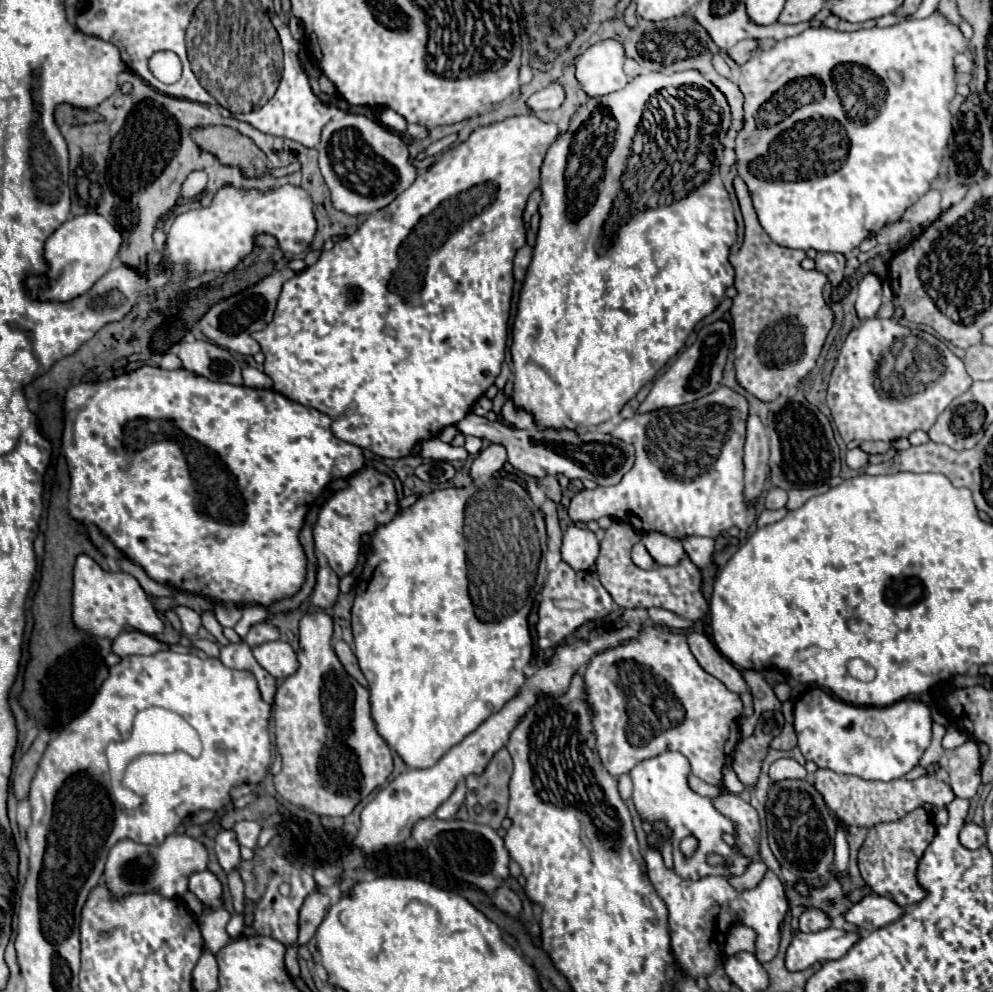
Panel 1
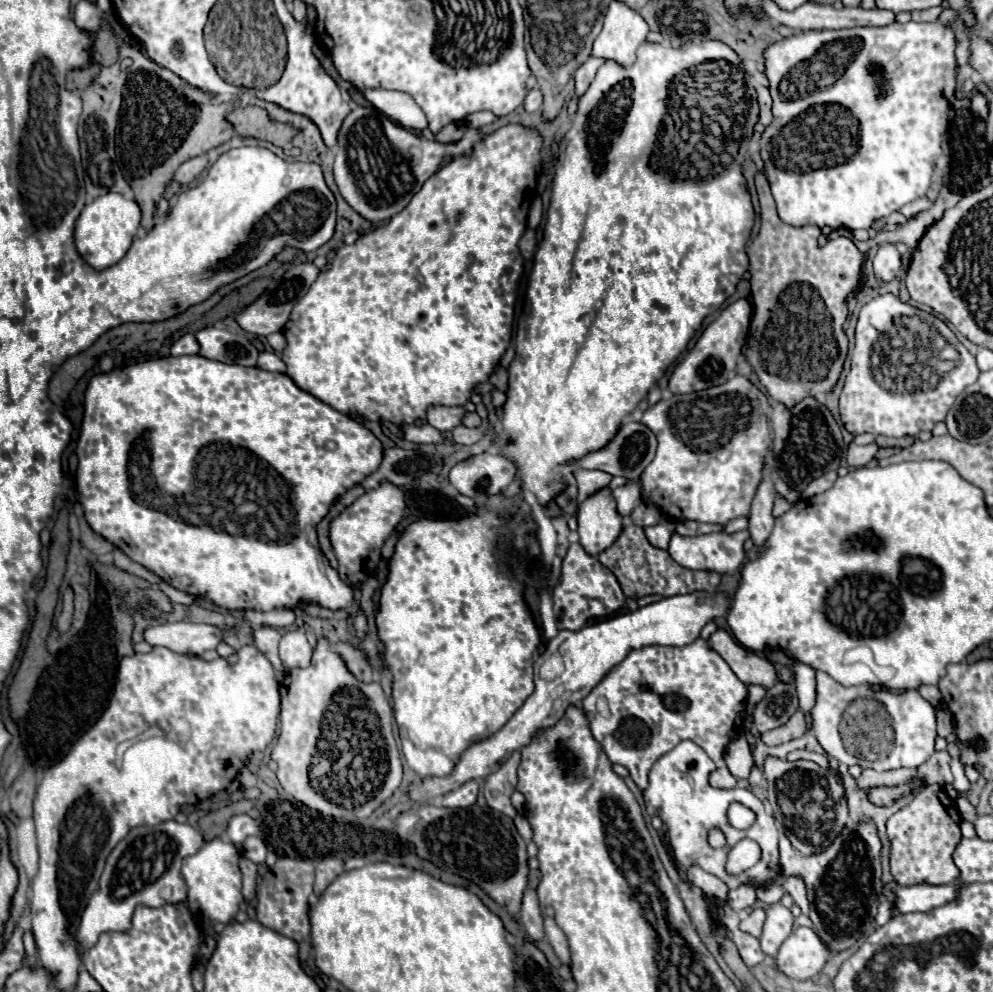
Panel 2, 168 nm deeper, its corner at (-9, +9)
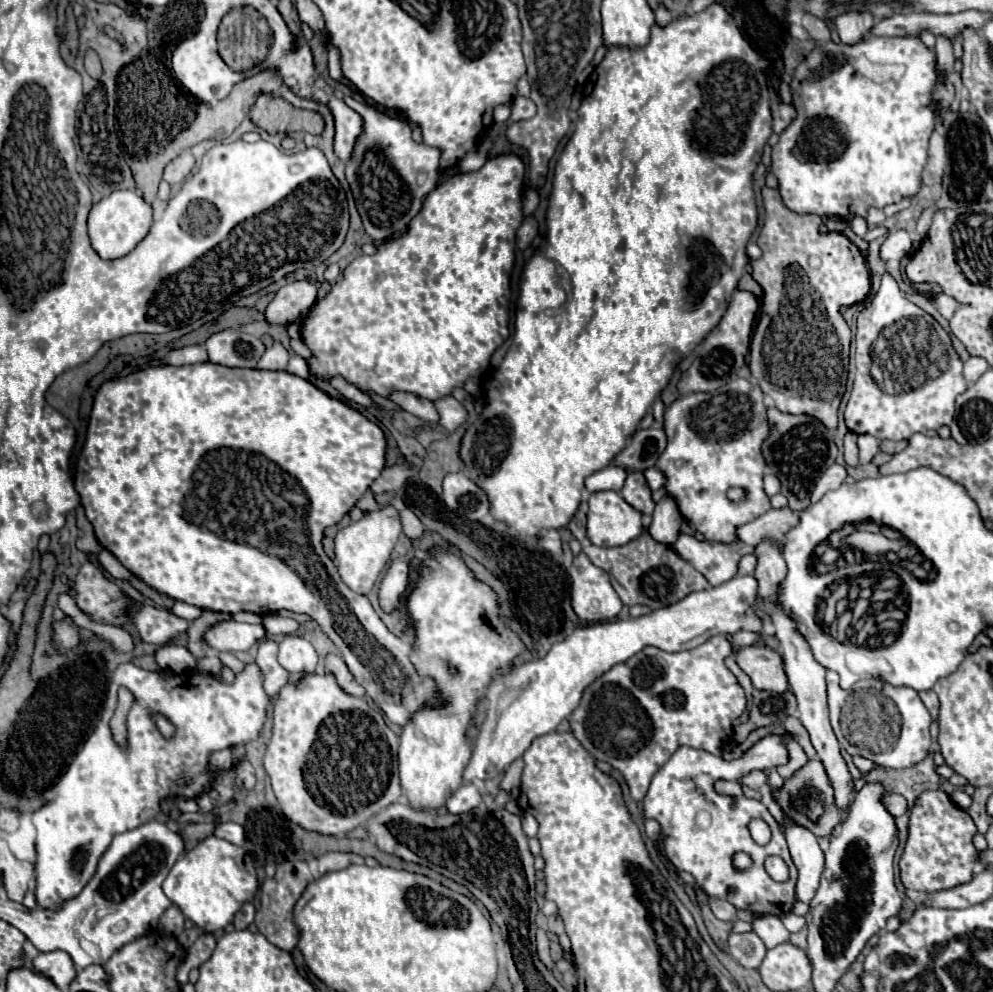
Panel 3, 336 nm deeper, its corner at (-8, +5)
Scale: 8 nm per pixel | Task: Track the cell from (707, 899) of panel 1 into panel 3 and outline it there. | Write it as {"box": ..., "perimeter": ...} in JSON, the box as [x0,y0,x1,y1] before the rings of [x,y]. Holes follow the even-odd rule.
{"box":[753,919,789,949],"perimeter":[[[755,919],[753,931],[761,937],[767,949],[773,949],[789,939],[789,931],[781,923],[781,919]]]}

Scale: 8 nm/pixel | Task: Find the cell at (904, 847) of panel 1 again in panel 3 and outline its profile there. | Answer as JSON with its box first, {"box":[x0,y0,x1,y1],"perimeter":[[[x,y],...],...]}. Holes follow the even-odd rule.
{"box":[899,789,977,893],"perimeter":[[[941,789],[923,791],[917,797],[917,801],[909,813],[909,835],[907,835],[905,849],[903,849],[903,855],[899,861],[899,875],[901,875],[901,883],[905,885],[905,889],[933,893],[933,891],[951,889],[951,887],[971,881],[973,867],[977,863],[977,849],[971,843],[975,833],[977,833],[977,827],[975,827],[973,819],[963,809],[955,807],[955,803],[949,799],[949,795],[945,791],[941,791]]]}

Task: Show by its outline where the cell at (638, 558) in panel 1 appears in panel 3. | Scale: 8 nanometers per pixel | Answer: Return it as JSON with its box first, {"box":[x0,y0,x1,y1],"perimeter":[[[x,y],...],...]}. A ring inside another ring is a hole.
{"box":[649,497,683,545],"perimeter":[[[663,497],[655,505],[649,535],[663,545],[673,545],[675,539],[679,537],[681,523],[683,523],[683,517],[677,509],[677,503],[671,497]]]}

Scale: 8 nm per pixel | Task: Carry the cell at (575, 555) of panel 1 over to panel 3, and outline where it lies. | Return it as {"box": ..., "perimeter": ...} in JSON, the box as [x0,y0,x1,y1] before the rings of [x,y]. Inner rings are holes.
{"box":[587,491,643,547],"perimeter":[[[599,491],[589,497],[587,537],[597,547],[619,547],[643,533],[641,513],[617,491]]]}

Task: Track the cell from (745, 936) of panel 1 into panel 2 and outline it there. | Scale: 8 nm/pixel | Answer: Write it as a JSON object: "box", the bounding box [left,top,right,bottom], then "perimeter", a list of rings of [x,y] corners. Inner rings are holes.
{"box":[740,909,764,937],"perimeter":[[[754,909],[750,915],[746,915],[740,921],[740,929],[754,935],[754,937],[760,937],[762,925],[764,925],[764,909]]]}

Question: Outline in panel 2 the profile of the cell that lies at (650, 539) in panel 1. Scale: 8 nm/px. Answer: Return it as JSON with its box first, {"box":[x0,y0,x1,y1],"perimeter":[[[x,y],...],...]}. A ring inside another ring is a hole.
{"box":[670,531,748,575],"perimeter":[[[738,531],[738,533],[708,533],[708,535],[700,535],[700,537],[682,537],[678,533],[672,535],[670,539],[670,555],[672,559],[676,559],[676,563],[680,563],[682,567],[688,569],[706,569],[706,571],[716,571],[720,575],[734,575],[742,569],[744,563],[744,543],[748,539],[748,531]]]}

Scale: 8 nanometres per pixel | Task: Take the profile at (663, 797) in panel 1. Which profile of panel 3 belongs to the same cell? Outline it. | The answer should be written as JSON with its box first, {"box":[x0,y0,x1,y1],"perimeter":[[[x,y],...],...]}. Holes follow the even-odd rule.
{"box":[643,735,797,915],"perimeter":[[[777,735],[765,737],[747,753],[743,753],[741,759],[735,759],[735,761],[723,761],[721,757],[715,757],[707,751],[679,747],[671,755],[671,759],[655,773],[651,787],[643,799],[643,813],[647,819],[655,819],[661,825],[661,833],[665,837],[663,849],[669,861],[679,871],[691,873],[707,895],[727,899],[737,909],[783,915],[791,911],[791,905],[795,901],[793,889],[795,889],[795,877],[797,877],[793,861],[787,851],[785,835],[781,833],[773,815],[767,811],[767,807],[761,801],[749,799],[749,797],[725,797],[715,793],[711,785],[717,779],[739,779],[741,775],[757,769],[757,763],[759,763],[759,769],[769,769],[769,767],[787,763],[787,751],[785,751],[783,739]],[[699,811],[707,811],[711,815],[707,829],[699,829],[695,825]],[[753,817],[763,819],[771,827],[773,837],[767,845],[757,845],[751,839],[747,831],[747,823]],[[735,851],[745,851],[753,857],[755,863],[749,871],[733,871],[731,857]],[[769,855],[777,855],[787,863],[789,879],[785,883],[777,883],[765,873],[763,861]]]}

